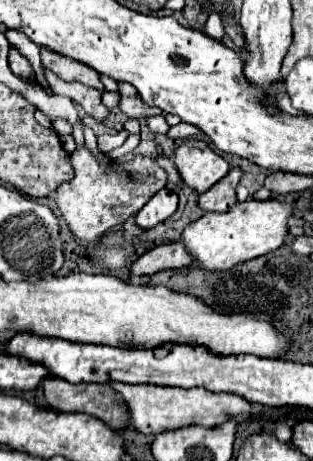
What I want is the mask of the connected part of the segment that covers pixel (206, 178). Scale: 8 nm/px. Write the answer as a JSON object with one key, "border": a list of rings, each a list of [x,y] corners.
{"border":[[[188,140],[174,150],[174,164],[186,186],[198,194],[212,188],[230,170],[228,162],[218,156],[206,142]]]}

